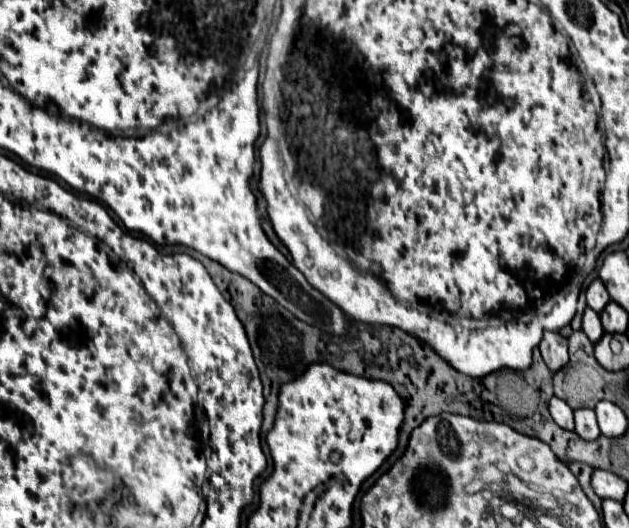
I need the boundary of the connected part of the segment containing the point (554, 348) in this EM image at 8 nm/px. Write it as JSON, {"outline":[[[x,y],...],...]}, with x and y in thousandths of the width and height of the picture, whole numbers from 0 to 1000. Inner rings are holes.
{"outline":[[[866,627],[860,650],[857,650],[863,684],[870,688],[870,695],[882,706],[892,695],[898,695],[905,688],[905,672],[901,672],[901,642],[892,638],[882,627]]]}

